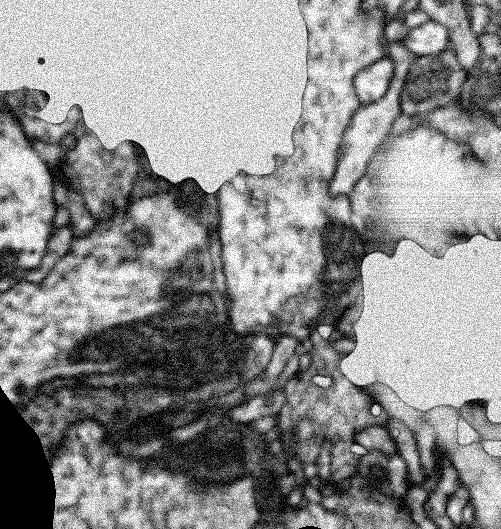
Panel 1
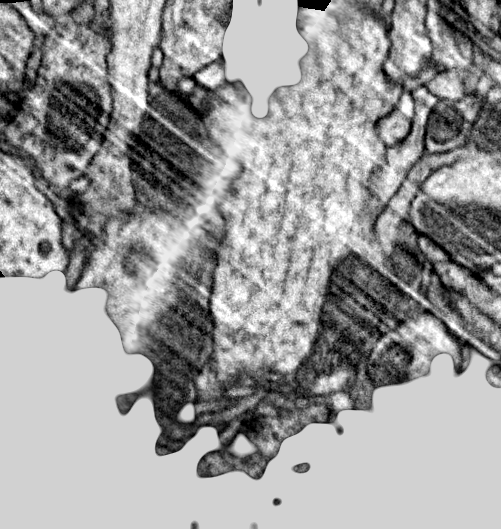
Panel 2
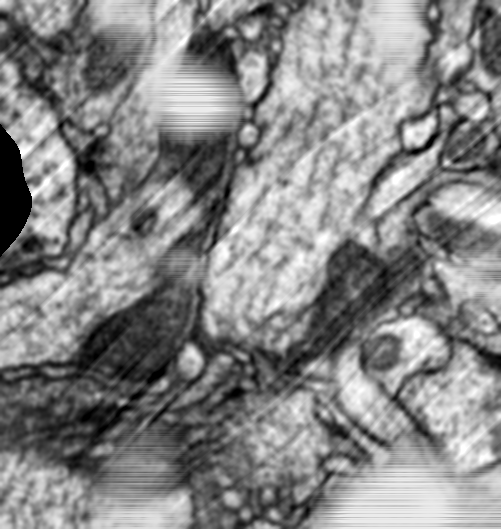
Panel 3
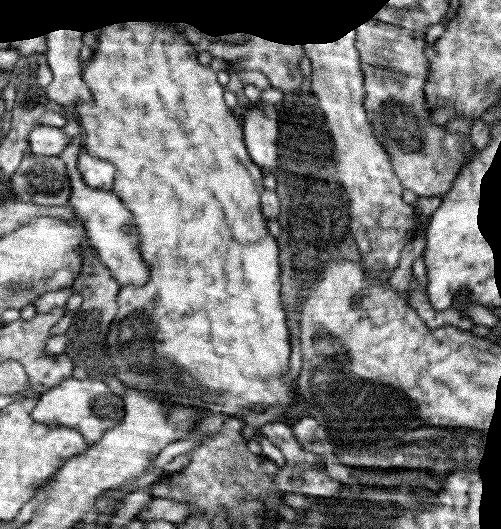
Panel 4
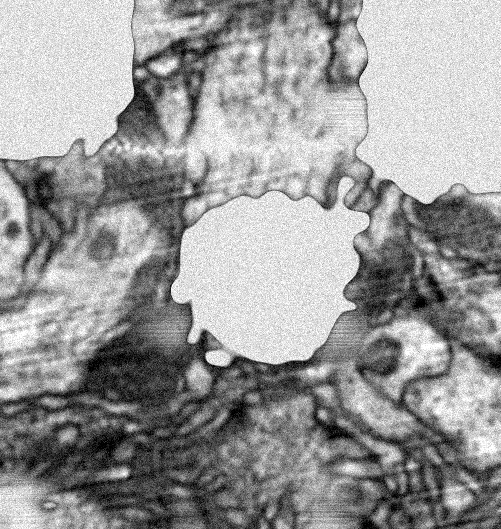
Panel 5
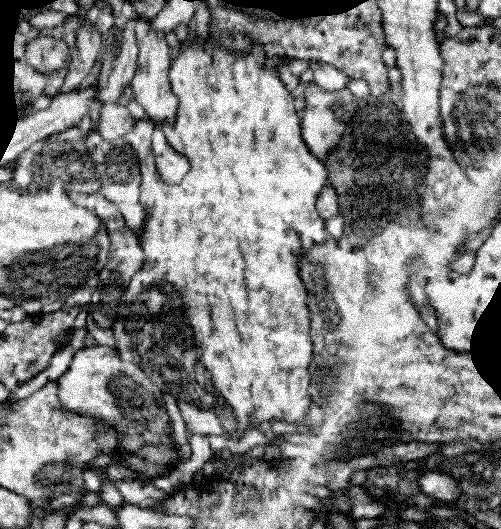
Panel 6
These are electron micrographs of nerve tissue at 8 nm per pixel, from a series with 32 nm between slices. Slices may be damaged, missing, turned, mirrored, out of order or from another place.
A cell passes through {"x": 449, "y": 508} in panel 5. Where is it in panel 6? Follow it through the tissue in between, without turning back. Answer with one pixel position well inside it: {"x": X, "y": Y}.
{"x": 52, "y": 525}

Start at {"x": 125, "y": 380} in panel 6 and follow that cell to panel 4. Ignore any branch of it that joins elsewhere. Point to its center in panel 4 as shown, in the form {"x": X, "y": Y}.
{"x": 87, "y": 406}

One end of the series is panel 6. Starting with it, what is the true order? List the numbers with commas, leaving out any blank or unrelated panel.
6, 2, 5, 3, 1, 4

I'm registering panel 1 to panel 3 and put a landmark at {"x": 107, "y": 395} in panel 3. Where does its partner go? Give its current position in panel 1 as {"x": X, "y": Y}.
{"x": 173, "y": 400}

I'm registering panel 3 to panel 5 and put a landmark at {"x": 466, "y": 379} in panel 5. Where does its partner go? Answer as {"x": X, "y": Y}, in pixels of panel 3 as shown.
{"x": 462, "y": 376}

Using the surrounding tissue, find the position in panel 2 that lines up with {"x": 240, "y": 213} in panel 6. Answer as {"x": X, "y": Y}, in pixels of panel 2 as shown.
{"x": 283, "y": 186}

